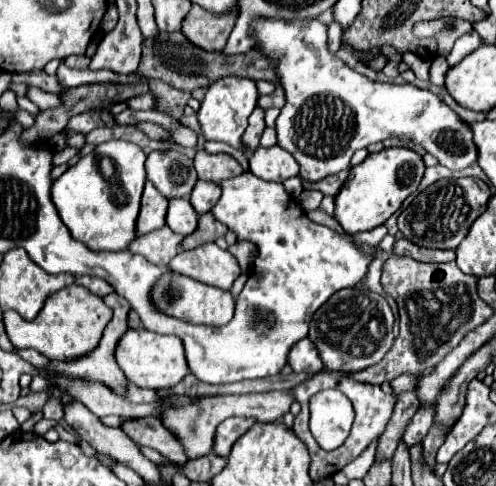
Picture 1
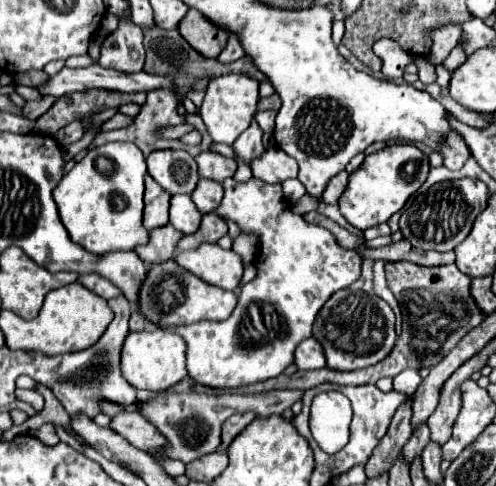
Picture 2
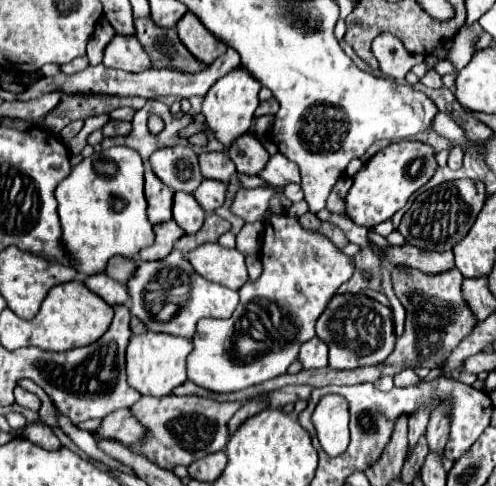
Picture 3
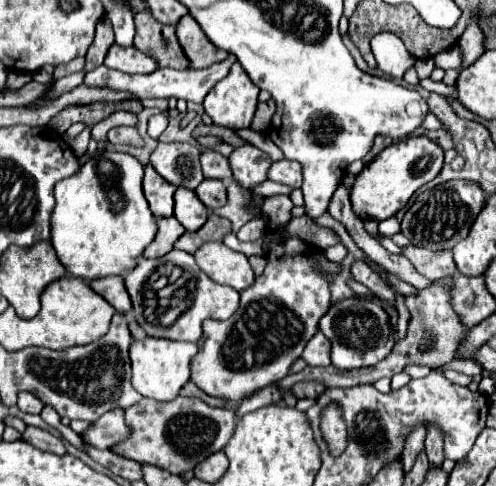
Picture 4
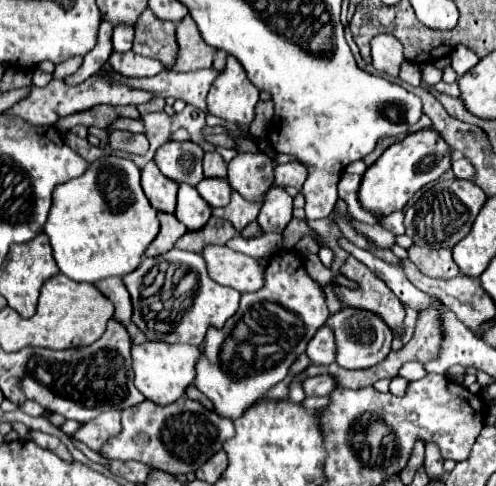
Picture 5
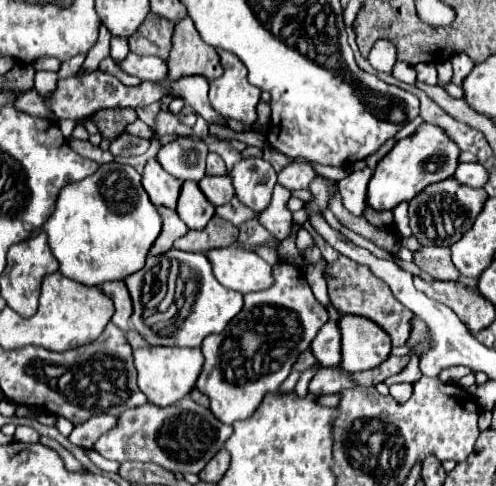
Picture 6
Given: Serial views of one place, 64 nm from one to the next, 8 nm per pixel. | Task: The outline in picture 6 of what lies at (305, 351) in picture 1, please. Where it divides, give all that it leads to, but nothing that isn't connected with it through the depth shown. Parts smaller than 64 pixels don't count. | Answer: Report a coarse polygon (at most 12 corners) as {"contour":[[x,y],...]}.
{"contour":[[328,320],[312,342],[322,366],[340,364],[340,328]]}

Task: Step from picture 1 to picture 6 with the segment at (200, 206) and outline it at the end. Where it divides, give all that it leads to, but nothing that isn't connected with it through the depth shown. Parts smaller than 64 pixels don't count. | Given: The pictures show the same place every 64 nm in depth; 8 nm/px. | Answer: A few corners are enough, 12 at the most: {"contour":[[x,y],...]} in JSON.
{"contour":[[204,176],[202,192],[214,206],[228,204],[236,192],[232,178]]}

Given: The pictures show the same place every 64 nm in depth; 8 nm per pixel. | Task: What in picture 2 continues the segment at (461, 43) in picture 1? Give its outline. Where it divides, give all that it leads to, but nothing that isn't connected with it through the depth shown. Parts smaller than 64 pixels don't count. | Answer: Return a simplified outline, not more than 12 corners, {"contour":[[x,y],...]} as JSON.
{"contour":[[456,48],[442,62],[448,72],[454,72],[464,62],[462,50]]}

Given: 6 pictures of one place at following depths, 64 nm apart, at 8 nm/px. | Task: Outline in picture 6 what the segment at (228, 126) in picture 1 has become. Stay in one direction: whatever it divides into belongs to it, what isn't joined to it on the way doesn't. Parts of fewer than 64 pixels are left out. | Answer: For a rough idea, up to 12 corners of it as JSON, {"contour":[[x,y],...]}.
{"contour":[[230,52],[210,82],[210,102],[224,118],[256,122],[260,90]]}

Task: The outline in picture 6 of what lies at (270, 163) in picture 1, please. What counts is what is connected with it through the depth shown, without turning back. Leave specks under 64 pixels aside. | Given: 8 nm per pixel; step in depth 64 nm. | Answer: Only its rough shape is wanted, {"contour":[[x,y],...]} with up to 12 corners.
{"contour":[[294,162],[278,172],[288,190],[308,190],[318,172]]}

